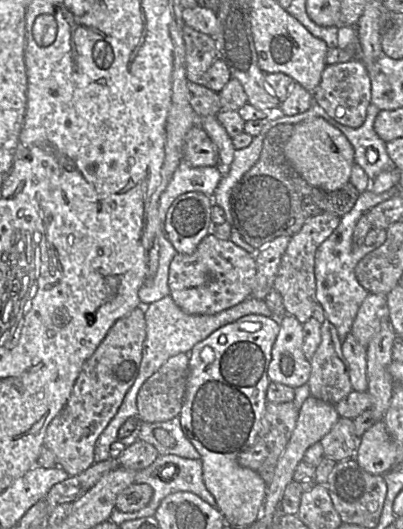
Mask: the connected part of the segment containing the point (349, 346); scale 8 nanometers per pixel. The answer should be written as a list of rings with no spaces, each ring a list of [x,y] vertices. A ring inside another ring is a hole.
[[[349,333],[342,341],[342,352],[350,368],[350,381],[353,391],[368,390],[367,350]]]

